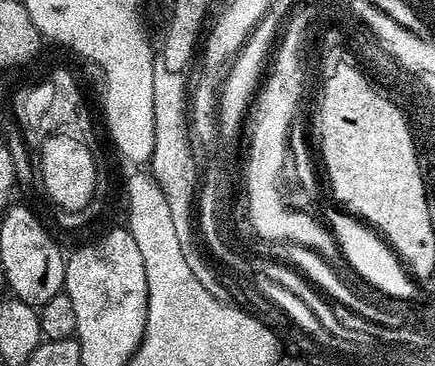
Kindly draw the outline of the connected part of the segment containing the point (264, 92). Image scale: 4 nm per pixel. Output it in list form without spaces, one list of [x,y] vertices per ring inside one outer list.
[[[270,69],[263,85],[257,91],[257,97],[253,100],[251,116],[255,120],[253,130],[253,151],[252,166],[249,168],[249,187],[252,191],[252,214],[253,222],[256,223],[256,231],[259,239],[266,242],[290,242],[296,246],[301,246],[304,250],[310,250],[322,257],[323,260],[338,274],[339,280],[349,282],[361,298],[369,298],[369,302],[377,302],[378,306],[385,306],[385,310],[409,310],[407,300],[404,296],[392,298],[389,294],[384,294],[373,282],[368,282],[347,259],[341,255],[342,243],[334,238],[327,229],[326,223],[320,226],[314,225],[307,218],[290,217],[285,215],[284,207],[287,203],[279,200],[273,195],[275,180],[278,179],[278,169],[283,168],[287,160],[287,144],[284,141],[285,125],[292,114],[293,102],[296,102],[297,86],[289,90],[289,78],[277,78],[277,74]]]

